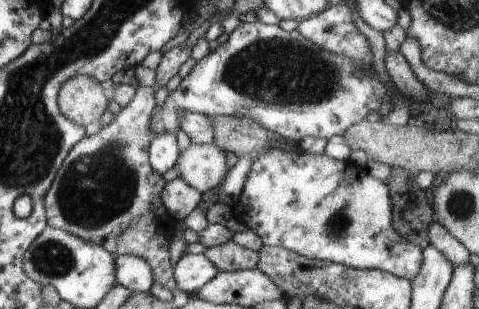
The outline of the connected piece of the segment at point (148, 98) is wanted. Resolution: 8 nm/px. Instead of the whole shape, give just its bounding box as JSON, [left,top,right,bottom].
[43,44,192,293]

